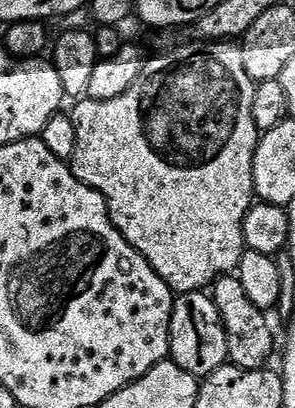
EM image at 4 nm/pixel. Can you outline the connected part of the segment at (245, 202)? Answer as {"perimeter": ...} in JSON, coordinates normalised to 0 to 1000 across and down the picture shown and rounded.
{"perimeter":[[[661,98],[641,110],[590,113],[573,130],[542,130],[532,140],[505,137],[488,152],[481,184],[468,184],[468,203],[454,203],[454,213],[427,223],[427,233],[400,233],[400,243],[369,248],[271,243],[254,250],[258,270],[241,270],[237,277],[264,321],[264,360],[251,365],[237,397],[247,429],[349,478],[366,532],[386,556],[502,637],[522,667],[600,721],[702,711],[732,681],[776,676],[790,664],[810,662],[814,637],[834,615],[827,539],[861,500],[861,380],[888,333],[861,301],[861,223],[871,201],[854,199],[847,184],[834,184],[834,164],[820,154],[824,118],[783,98]]]}

